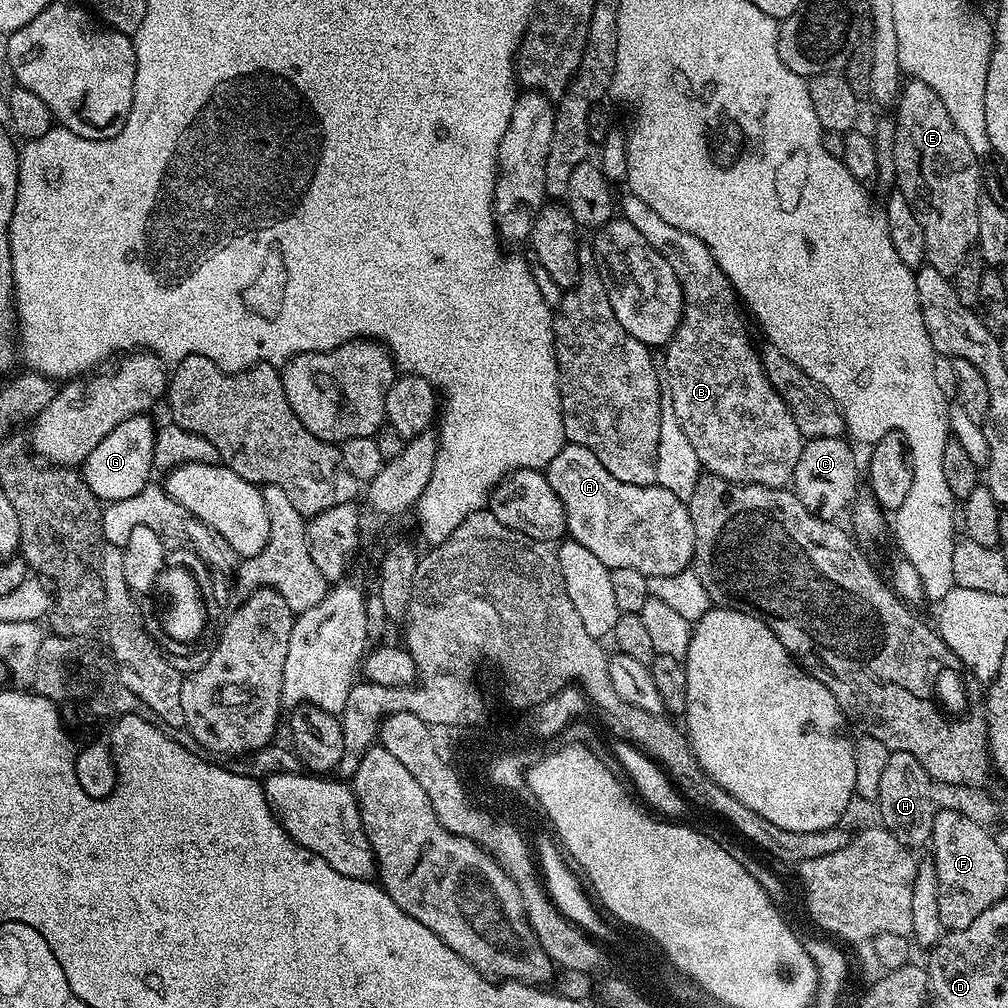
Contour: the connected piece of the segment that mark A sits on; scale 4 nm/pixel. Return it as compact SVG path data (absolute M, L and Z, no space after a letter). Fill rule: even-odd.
M565 443L564 449L550 461L546 475L565 507L567 535L586 546L590 554L598 557L598 562L610 570L616 567L638 570L646 577L689 571L694 554L694 522L688 513L687 503L670 494L670 490L657 483L630 486L626 482L618 482L618 478L614 478L614 474L610 474L610 470L606 470L606 466L586 450L586 446L569 443Z

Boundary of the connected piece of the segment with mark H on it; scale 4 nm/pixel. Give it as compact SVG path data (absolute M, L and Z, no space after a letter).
M889 752L875 801L880 807L879 823L890 834L894 834L898 842L910 849L919 850L932 839L932 827L938 811L938 804L932 801L932 788L934 789L934 782L926 770L922 770L922 762L918 762L914 754Z

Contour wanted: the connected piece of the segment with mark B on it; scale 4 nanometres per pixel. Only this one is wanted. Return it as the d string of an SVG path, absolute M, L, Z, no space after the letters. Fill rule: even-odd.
M625 194L624 197L621 195L618 212L626 222L630 222L630 226L634 226L634 230L638 230L638 234L642 234L642 238L646 238L646 242L650 242L650 246L654 246L654 250L658 250L658 254L662 254L662 258L666 258L666 262L670 262L670 270L674 270L682 286L684 313L675 334L663 349L662 368L666 373L667 395L674 398L672 409L701 467L709 475L721 477L733 484L762 485L763 488L787 487L792 481L806 438L795 425L794 416L782 402L778 390L774 390L770 378L766 378L757 345L752 345L748 337L748 328L744 325L745 313L738 303L735 288L728 280L728 273L720 269L706 242L699 240L693 232L670 226L670 222L660 217L658 210L642 202L642 198L631 194Z

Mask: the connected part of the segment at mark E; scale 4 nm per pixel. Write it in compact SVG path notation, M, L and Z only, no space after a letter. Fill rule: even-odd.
M909 79L901 87L900 98L894 111L896 137L891 142L890 151L892 164L896 167L895 187L904 195L906 202L910 202L918 222L922 225L922 235L926 238L924 254L927 267L938 270L938 274L943 276L955 277L966 254L976 248L978 202L982 195L981 161L974 154L974 150L970 150L970 142L966 142L962 130L958 130L950 114L946 114L946 105L940 95L930 86L926 86L926 82Z

